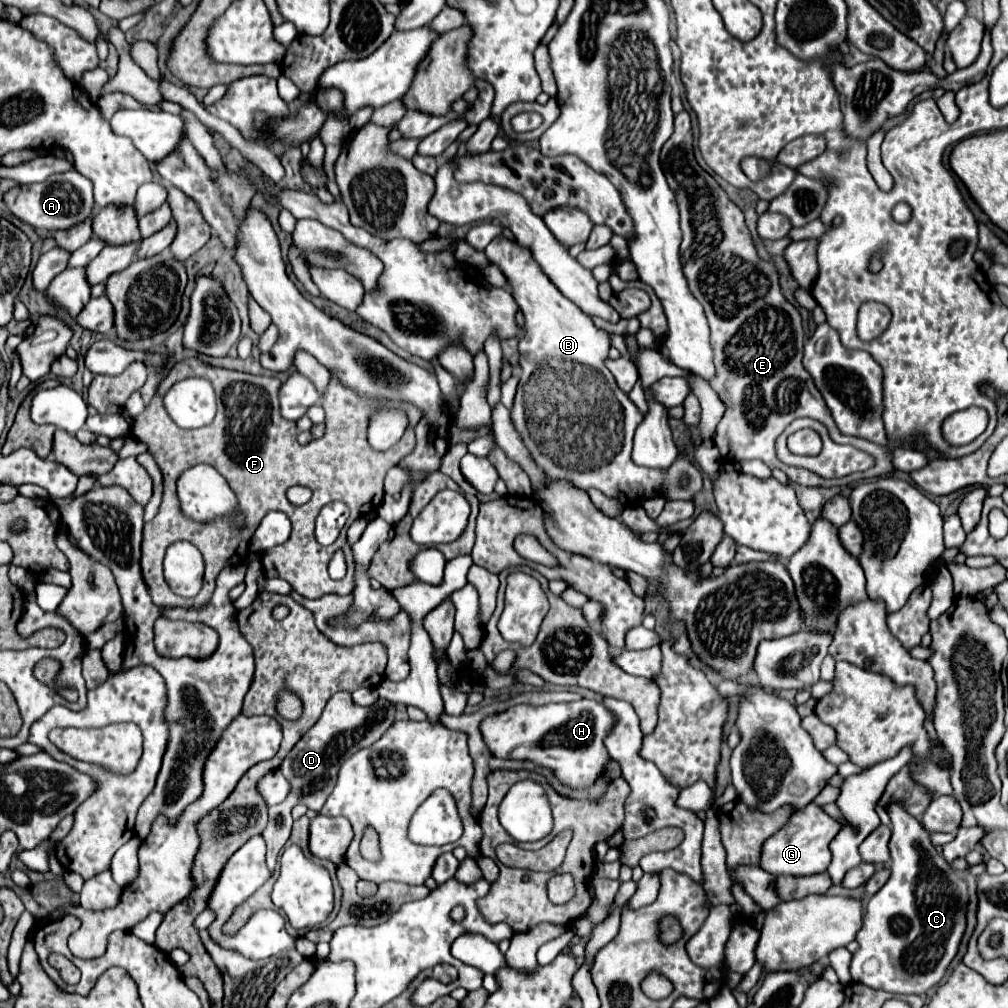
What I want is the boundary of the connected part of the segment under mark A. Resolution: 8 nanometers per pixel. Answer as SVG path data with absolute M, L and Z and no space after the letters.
M77 169L57 173L43 183L35 185L17 185L3 195L5 207L21 221L29 223L39 231L57 231L69 229L81 221L85 221L93 211L93 183L77 173Z

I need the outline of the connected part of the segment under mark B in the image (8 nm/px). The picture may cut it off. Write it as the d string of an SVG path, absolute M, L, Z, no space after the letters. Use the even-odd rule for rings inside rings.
M495 237L487 245L485 255L505 273L513 287L513 297L525 315L525 335L519 341L519 365L523 373L519 379L515 405L511 409L511 419L521 437L525 439L531 457L543 469L543 473L557 481L569 481L571 485L577 485L585 491L593 487L607 497L619 497L625 507L641 507L643 501L657 495L665 497L667 501L693 501L693 497L703 489L703 477L701 471L685 457L685 453L681 453L677 461L665 471L637 467L631 461L633 433L635 427L641 423L643 415L635 407L635 403L625 393L621 393L615 383L615 377L605 367L605 359L611 347L609 333L597 329L591 317L587 317L575 303L571 303L565 295L559 293L559 289L535 263L529 249L509 241L507 237ZM681 475L689 475L689 485L683 489L679 487Z

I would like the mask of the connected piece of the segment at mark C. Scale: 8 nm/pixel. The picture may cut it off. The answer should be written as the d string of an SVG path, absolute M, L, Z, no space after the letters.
M889 805L887 813L891 817L891 877L887 885L883 885L883 889L875 893L865 905L863 927L855 937L859 951L851 961L851 977L857 983L889 993L925 995L931 987L939 985L947 967L959 951L967 927L969 889L963 875L933 847L931 833L919 823L919 819L909 817L901 805Z

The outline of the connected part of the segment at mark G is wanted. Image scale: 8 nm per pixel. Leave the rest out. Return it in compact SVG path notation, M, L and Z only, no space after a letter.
M809 803L805 809L793 813L781 831L767 839L761 853L761 867L771 875L813 875L823 873L829 867L831 853L829 843L841 831L841 823L829 817L819 805Z

